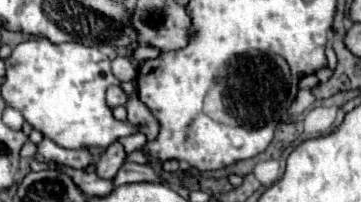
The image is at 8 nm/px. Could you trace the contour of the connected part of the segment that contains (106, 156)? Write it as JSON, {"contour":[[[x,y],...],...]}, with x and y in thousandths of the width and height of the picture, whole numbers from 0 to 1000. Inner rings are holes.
{"contour":[[[310,703],[310,713],[283,752],[283,772],[277,772],[271,812],[266,812],[266,861],[271,861],[277,881],[310,891],[343,802],[349,802],[343,723],[338,723],[332,703]]]}

